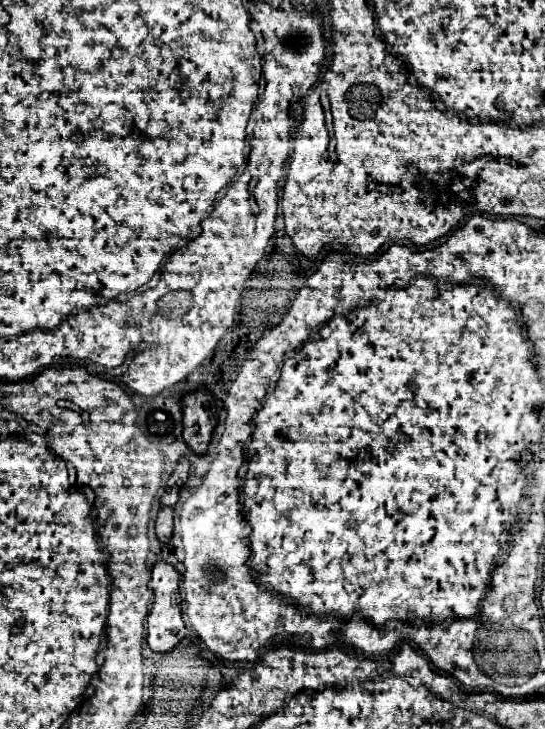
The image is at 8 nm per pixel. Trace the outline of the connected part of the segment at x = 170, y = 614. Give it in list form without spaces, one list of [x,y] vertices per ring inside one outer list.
[[[157,563],[151,575],[153,605],[147,615],[147,643],[155,653],[171,651],[185,637],[179,607],[179,575],[169,563]]]

